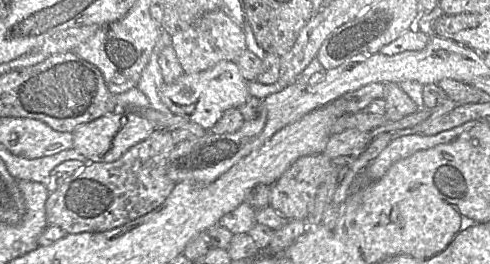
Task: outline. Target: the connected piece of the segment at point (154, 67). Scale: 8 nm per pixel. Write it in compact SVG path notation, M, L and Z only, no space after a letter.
M154 49L136 87L145 94L152 108L165 114L172 113L161 100L161 88L163 84L158 52Z

